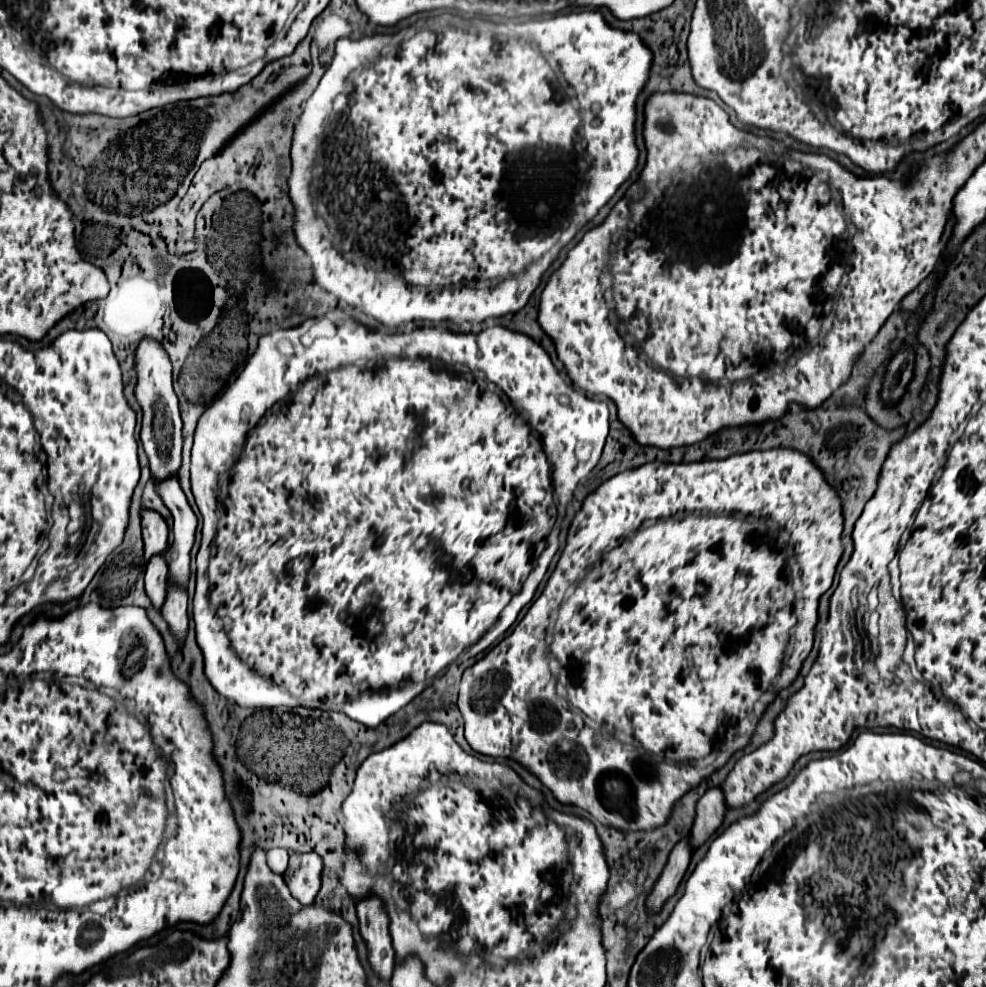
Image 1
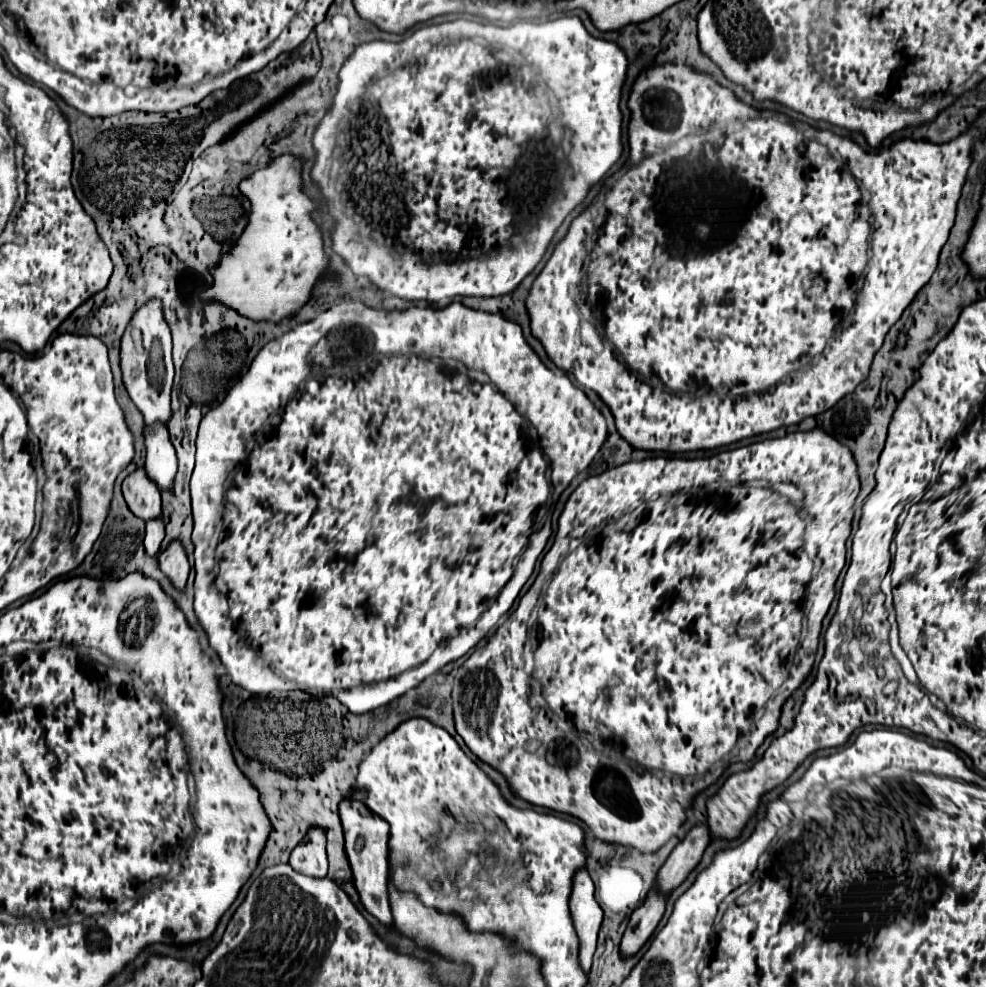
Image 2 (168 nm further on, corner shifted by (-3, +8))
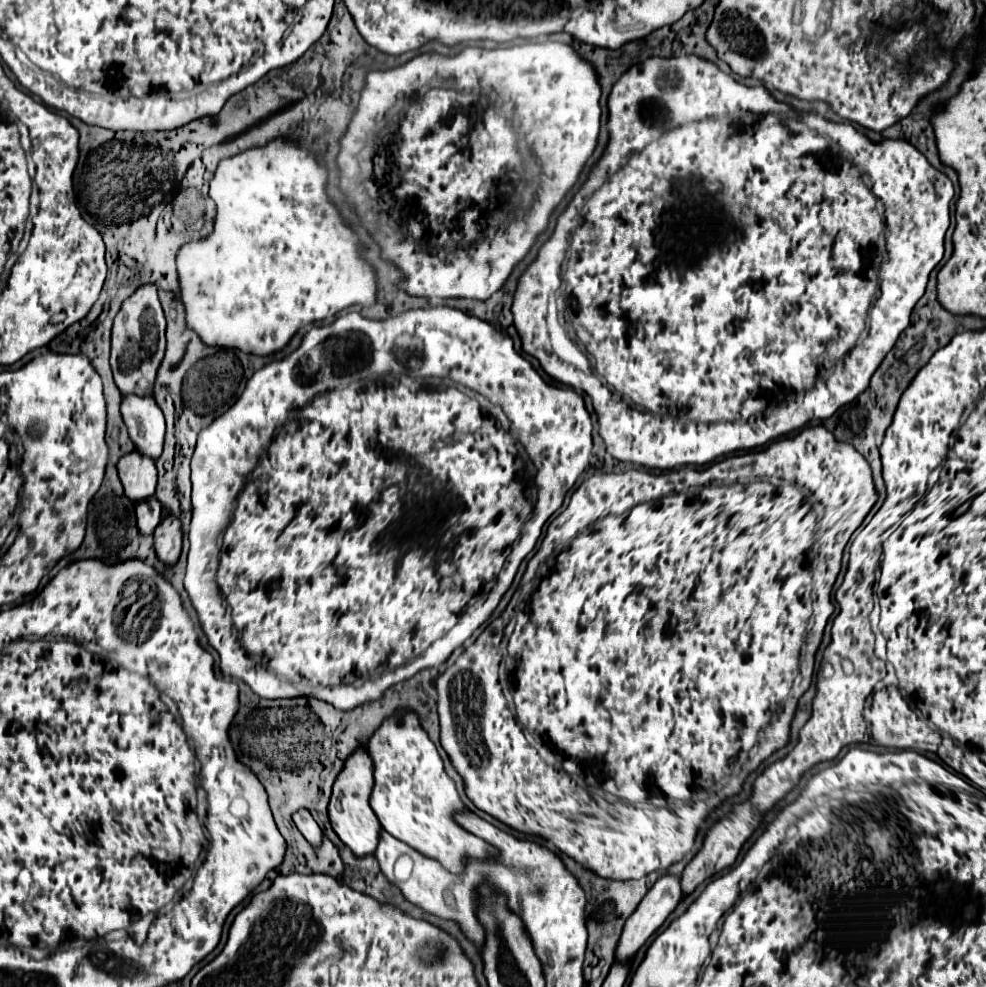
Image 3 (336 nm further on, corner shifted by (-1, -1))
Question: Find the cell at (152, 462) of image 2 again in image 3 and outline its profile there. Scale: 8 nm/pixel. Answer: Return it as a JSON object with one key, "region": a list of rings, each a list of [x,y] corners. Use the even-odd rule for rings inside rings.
{"region":[[[123,397],[123,421],[129,437],[143,457],[157,461],[163,453],[165,419],[153,397]]]}

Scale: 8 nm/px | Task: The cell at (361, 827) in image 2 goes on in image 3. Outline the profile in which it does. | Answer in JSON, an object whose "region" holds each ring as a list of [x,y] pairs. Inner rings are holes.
{"region":[[[359,749],[353,757],[347,759],[345,769],[337,777],[333,785],[333,795],[329,803],[329,819],[333,831],[339,835],[339,839],[353,851],[357,859],[369,857],[375,853],[379,845],[379,835],[381,835],[381,825],[379,819],[375,817],[371,805],[369,805],[369,795],[373,789],[373,773],[371,773],[371,759],[367,757],[365,749]]]}

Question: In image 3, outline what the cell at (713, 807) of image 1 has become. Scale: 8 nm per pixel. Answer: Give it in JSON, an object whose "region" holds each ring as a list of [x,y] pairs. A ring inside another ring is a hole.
{"region":[[[663,873],[651,887],[647,897],[643,897],[635,913],[625,923],[623,935],[615,951],[617,959],[633,957],[637,949],[663,925],[669,913],[677,907],[677,903],[683,897],[679,879],[679,875]]]}

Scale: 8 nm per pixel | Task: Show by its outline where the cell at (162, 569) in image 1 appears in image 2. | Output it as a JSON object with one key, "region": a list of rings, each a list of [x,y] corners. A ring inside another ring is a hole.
{"region":[[[161,518],[145,522],[145,550],[149,556],[155,556],[159,552],[163,536],[165,536],[165,526]]]}

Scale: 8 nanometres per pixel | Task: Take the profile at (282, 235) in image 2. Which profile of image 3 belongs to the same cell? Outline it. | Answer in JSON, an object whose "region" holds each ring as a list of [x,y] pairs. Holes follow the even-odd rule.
{"region":[[[265,145],[263,149],[243,151],[219,163],[215,177],[211,181],[211,189],[209,189],[211,199],[217,203],[217,219],[215,219],[213,233],[201,241],[187,243],[177,253],[177,271],[179,271],[179,283],[181,283],[181,297],[187,311],[187,325],[195,329],[195,333],[199,333],[203,343],[219,345],[219,347],[237,347],[245,353],[255,353],[255,355],[269,355],[283,349],[301,327],[313,321],[335,315],[341,309],[355,303],[361,303],[361,305],[375,303],[375,273],[371,267],[367,267],[359,259],[357,239],[351,233],[351,229],[347,229],[343,223],[339,225],[339,215],[325,195],[325,183],[327,183],[327,169],[321,167],[317,159],[311,157],[311,153],[303,153],[299,145]]]}

